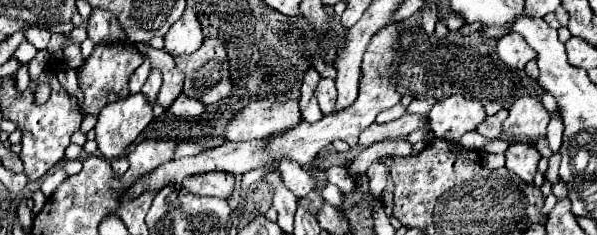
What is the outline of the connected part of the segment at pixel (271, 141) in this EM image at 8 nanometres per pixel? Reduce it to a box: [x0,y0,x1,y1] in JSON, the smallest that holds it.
[119,23,401,203]

